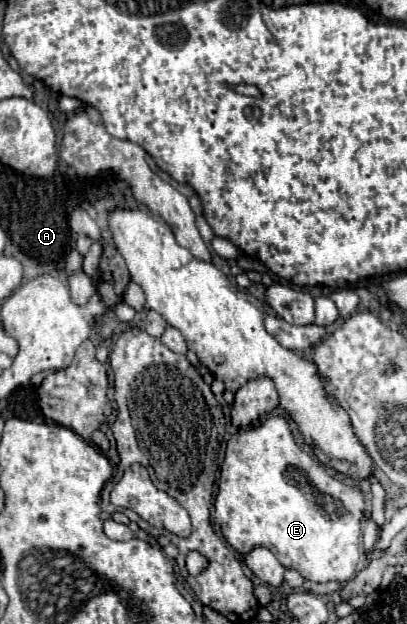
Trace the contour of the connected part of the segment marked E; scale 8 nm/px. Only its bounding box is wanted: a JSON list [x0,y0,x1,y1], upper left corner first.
[215,417,365,583]

